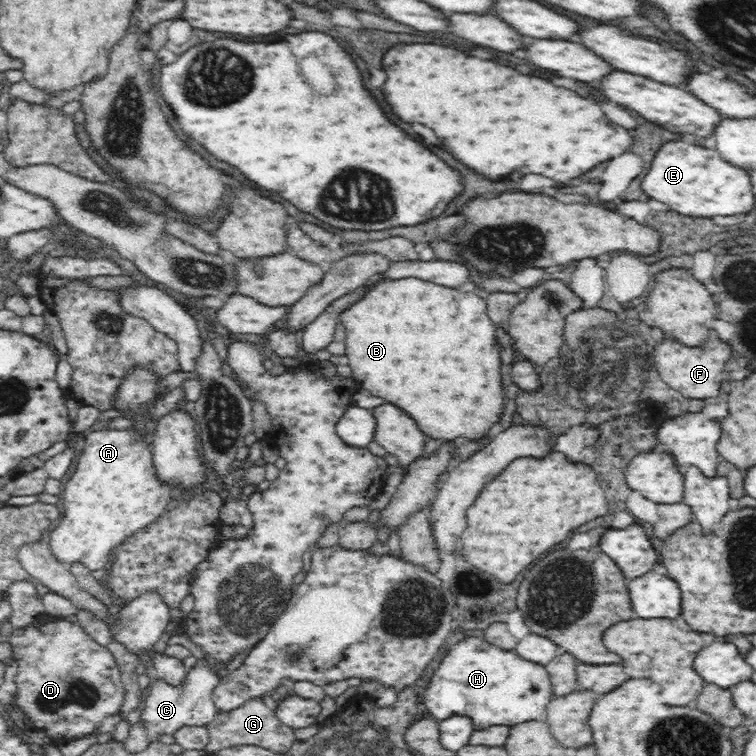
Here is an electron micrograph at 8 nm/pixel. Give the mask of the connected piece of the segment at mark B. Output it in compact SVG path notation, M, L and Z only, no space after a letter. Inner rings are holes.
M404 278L404 280L398 280L398 282L386 280L386 282L376 284L368 292L368 296L364 296L362 302L352 306L348 312L342 312L342 316L340 316L340 321L345 326L346 355L348 356L354 380L365 391L386 400L389 404L398 406L400 410L404 410L410 416L410 419L416 422L418 430L425 438L434 440L434 442L442 442L442 447L444 445L454 446L456 440L459 440L460 444L462 442L480 444L482 440L490 438L490 434L499 429L499 422L502 422L502 418L504 418L504 408L506 408L504 400L507 399L504 392L504 370L507 366L502 360L500 347L497 343L496 330L498 327L490 322L491 318L488 318L488 308L486 308L488 303L486 300L482 299L478 294L474 294L474 292L464 292L462 294L458 290L436 286L436 284L430 284L430 282L424 282L424 280L418 278Z

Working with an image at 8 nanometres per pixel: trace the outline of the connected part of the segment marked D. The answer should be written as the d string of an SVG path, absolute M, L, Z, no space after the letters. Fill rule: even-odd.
M58 620L42 626L14 629L8 642L12 646L14 659L19 663L15 676L17 692L14 702L30 717L33 728L45 730L54 739L80 739L95 732L101 722L119 712L126 696L120 666L112 652L94 638L88 637L80 625Z

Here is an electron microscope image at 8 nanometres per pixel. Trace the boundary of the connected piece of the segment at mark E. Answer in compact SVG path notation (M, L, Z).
M666 142L656 150L650 170L640 182L640 190L652 200L668 204L670 210L694 218L734 216L750 212L754 206L754 194L744 170L720 160L716 150L688 146L684 142Z

